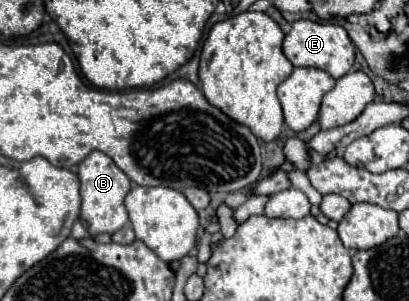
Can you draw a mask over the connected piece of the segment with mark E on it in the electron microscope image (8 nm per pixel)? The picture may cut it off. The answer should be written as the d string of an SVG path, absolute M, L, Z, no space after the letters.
M301 19L293 23L291 33L285 35L283 53L295 67L317 67L327 71L335 79L343 77L353 67L355 61L355 45L341 25L315 23L309 19Z

